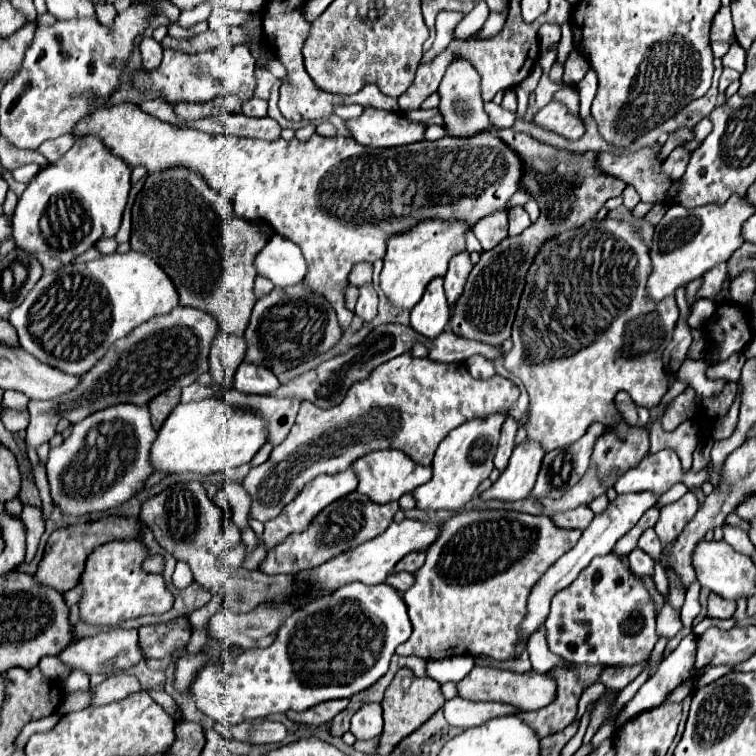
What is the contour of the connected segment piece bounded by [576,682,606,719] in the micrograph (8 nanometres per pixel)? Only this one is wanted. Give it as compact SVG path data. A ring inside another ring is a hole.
M596 682L584 690L578 703L578 717L576 717L576 719L581 719L588 705L591 702L597 701L605 691L606 687L600 682Z

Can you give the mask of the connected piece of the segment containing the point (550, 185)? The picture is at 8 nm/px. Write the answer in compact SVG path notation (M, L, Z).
M500 129L498 135L508 145L512 145L512 149L524 155L528 163L528 179L524 179L524 187L532 193L534 199L538 199L538 203L542 203L542 211L538 221L532 223L526 231L522 231L518 237L506 237L494 249L480 255L480 261L468 275L462 295L452 307L454 317L450 317L448 325L452 329L466 329L468 339L476 339L482 343L502 343L510 337L510 327L514 323L526 273L540 247L562 231L582 227L586 221L594 219L606 199L618 197L626 187L624 181L604 177L604 173L596 171L594 153L572 155L512 129Z

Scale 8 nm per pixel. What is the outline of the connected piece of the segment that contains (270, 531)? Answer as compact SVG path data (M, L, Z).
M346 469L346 471L340 473L340 475L320 475L320 477L312 479L312 481L296 495L296 499L290 501L290 503L282 509L282 513L280 513L278 517L270 519L270 523L264 523L264 533L262 533L262 543L264 543L264 547L270 551L270 549L276 547L278 543L282 543L290 533L300 533L300 531L304 531L304 529L312 523L312 519L314 519L324 507L328 507L332 501L336 501L336 499L340 499L340 497L352 493L352 491L356 489L356 485L358 485L358 479L356 479L356 475L354 475L352 469Z

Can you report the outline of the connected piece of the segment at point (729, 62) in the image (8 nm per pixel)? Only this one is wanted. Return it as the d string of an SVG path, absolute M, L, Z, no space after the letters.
M732 43L728 53L722 57L722 63L724 63L724 67L730 67L730 69L736 69L738 73L742 73L744 71L744 59L746 59L746 51L738 43Z

